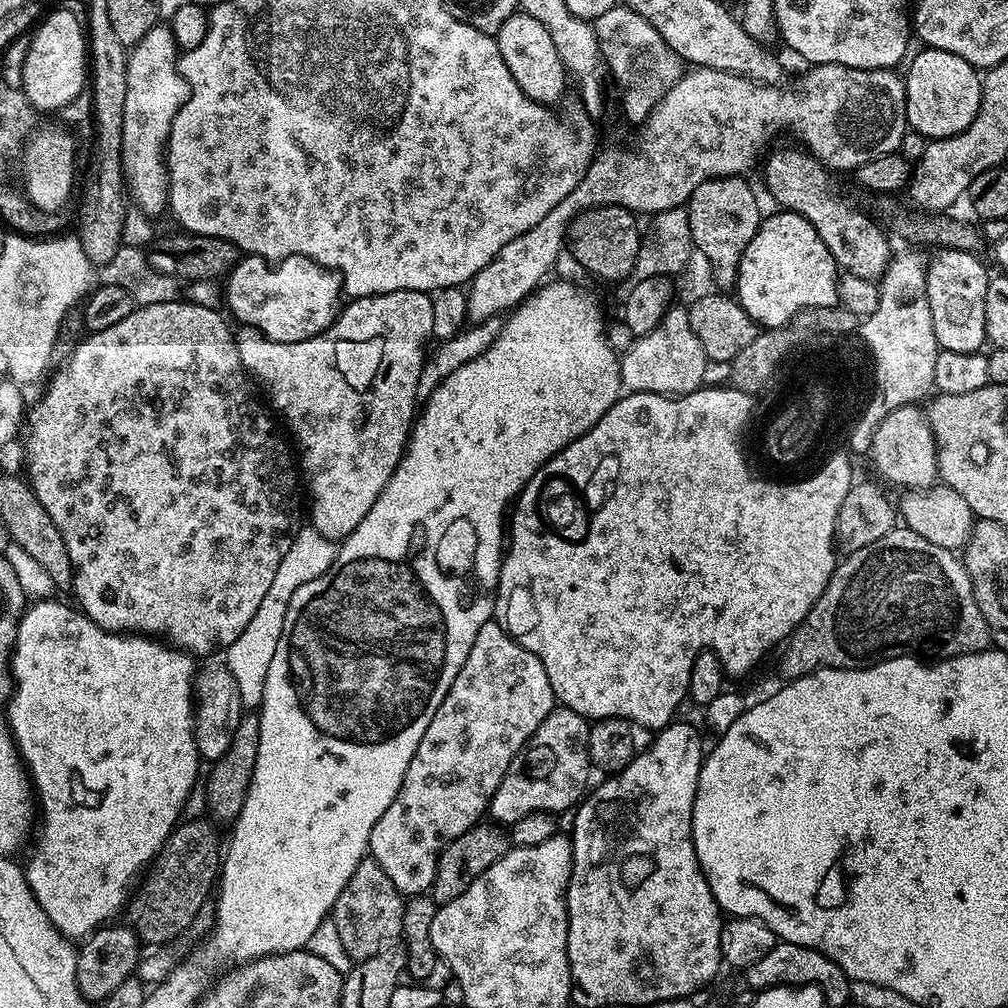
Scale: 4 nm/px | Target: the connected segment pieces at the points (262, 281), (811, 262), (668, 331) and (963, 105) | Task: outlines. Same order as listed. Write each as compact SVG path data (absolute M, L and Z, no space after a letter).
M245 255L226 277L222 296L233 321L253 328L274 342L302 342L324 332L342 307L342 281L335 271L325 269L305 256L288 256L275 266L261 256Z
M776 210L773 216L765 215L760 221L760 228L750 238L750 246L740 255L740 273L734 285L735 299L746 310L746 314L757 325L765 329L780 328L795 319L800 311L810 307L834 307L840 304L838 269L826 242L818 238L818 230L806 218L796 212Z
M673 306L645 336L633 339L632 345L620 356L620 382L628 392L657 392L660 396L685 396L704 384L704 371L708 355L702 350L702 342L694 338L687 307Z
M925 47L916 57L911 57L912 65L908 76L903 77L906 90L906 118L908 127L929 141L947 140L956 136L978 114L982 76L958 54L946 54L946 50Z

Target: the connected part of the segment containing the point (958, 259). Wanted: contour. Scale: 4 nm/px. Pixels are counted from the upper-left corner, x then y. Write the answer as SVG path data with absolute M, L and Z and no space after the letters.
M939 249L937 256L928 261L926 294L929 296L930 312L933 315L934 333L943 350L958 350L958 354L979 352L985 347L986 334L986 286L990 272L984 269L979 255L962 249Z

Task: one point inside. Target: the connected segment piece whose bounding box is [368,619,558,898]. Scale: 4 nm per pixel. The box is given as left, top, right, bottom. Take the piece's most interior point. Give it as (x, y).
(501, 695)

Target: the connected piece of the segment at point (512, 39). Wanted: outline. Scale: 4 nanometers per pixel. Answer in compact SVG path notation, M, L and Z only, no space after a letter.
M522 10L513 12L510 18L494 34L498 54L502 54L502 62L506 62L506 70L518 82L522 94L539 104L556 106L564 96L564 83L569 83L570 77L564 70L564 63L554 50L554 42L546 31L546 26L538 22L538 18L530 18Z

